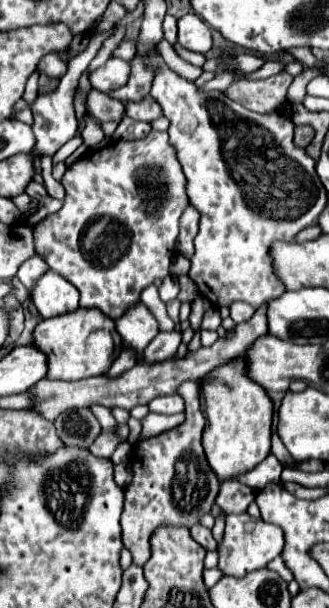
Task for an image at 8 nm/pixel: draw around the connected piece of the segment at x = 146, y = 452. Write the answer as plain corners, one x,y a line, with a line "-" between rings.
186,381
178,387
178,393
184,397
186,401
186,419
184,423
180,423
178,427
144,439
140,445
134,447
132,455
130,455
130,465
132,465
132,483
124,489
126,493
126,501
124,501
124,511
122,511
122,543
124,547
132,553
132,563
134,565
144,565
150,557
150,535
152,531
162,525
162,523
170,523
170,525
184,525
184,527
192,527
198,523
198,517
208,513
210,507
214,505
214,499
218,495
218,487
220,481
214,475
214,471
208,467
208,461
204,465
204,451
202,451
202,443
200,443
200,435
204,429
204,415
200,411
200,384
196,381

